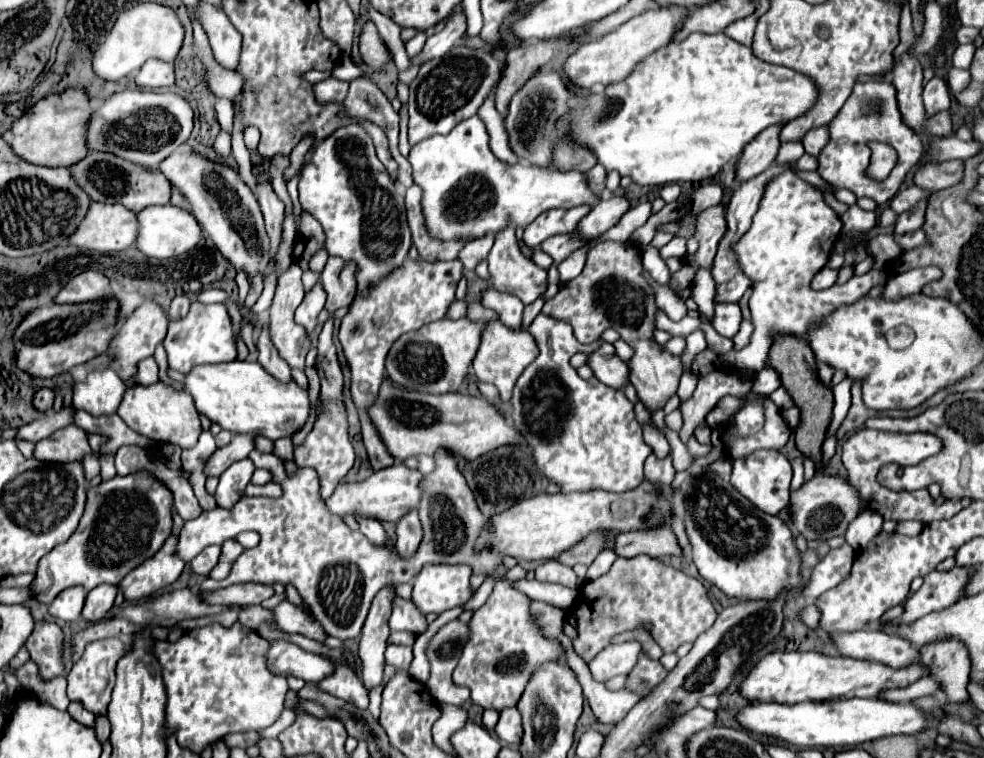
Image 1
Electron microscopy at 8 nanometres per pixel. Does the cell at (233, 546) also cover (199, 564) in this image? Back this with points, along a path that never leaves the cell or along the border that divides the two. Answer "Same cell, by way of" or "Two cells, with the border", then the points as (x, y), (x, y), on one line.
Two cells, with the border (209, 578), (211, 570), (213, 570), (213, 568), (215, 568), (215, 566), (217, 566), (218, 564), (221, 547)

